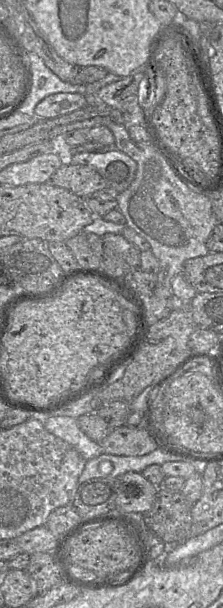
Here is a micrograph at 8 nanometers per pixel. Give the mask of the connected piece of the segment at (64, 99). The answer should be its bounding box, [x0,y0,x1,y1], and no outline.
[33,93,88,119]

